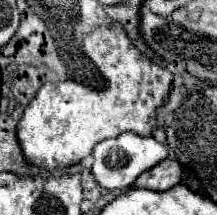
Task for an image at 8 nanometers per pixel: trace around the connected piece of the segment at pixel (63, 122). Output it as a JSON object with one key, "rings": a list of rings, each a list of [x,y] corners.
{"rings":[[[119,24],[97,28],[83,40],[83,52],[107,78],[107,88],[95,92],[75,80],[43,84],[33,102],[25,108],[17,126],[17,140],[25,162],[45,170],[67,168],[87,158],[93,146],[105,138],[115,138],[123,132],[151,136],[155,128],[155,110],[167,102],[171,88],[171,72],[157,68],[151,60],[137,52]]]}

